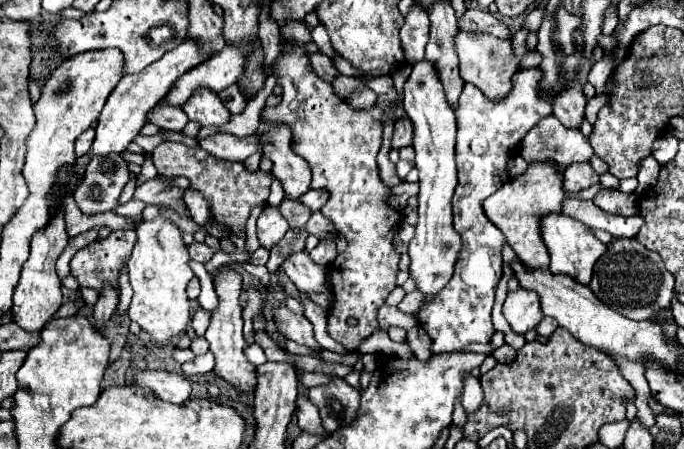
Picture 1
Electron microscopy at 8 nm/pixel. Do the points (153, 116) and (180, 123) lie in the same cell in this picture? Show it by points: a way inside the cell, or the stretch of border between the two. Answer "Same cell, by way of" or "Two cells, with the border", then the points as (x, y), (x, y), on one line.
Same cell, by way of (171, 125)

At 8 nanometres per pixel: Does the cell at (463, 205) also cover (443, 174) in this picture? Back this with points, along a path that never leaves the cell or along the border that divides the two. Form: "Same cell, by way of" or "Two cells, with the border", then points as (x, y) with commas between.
Two cells, with the border (457, 260), (462, 250), (463, 241), (453, 226), (453, 207), (451, 202), (457, 185), (457, 165), (455, 162), (456, 121)

